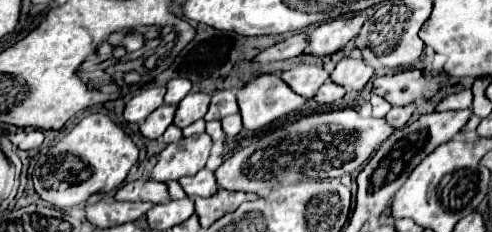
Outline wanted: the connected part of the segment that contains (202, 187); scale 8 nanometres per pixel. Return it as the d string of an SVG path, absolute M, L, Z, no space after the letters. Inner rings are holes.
M202 169L192 177L182 177L178 183L186 191L186 195L192 199L194 197L210 197L218 191L218 185L214 181L214 173L208 169Z

